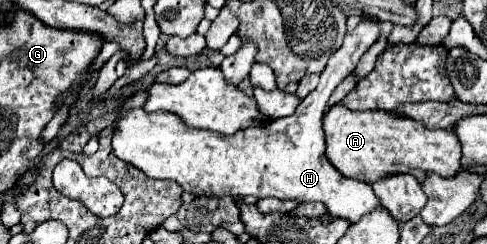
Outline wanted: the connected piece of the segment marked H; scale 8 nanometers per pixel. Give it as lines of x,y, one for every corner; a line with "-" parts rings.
378,22
374,24
358,24
352,34
344,38
342,48
338,48
332,58
328,60
328,66
320,74
320,84
316,90
312,90
296,108
294,114
276,118
264,126
250,126
246,130
240,130
232,136
216,134
212,130
192,130
180,122
174,114
168,112
144,112
142,108
122,112
120,122
116,124
112,148
114,152
128,164
140,168
146,176
158,178
158,180
176,180
184,192
190,192
194,196
256,196
256,198
278,198
278,200
296,200
296,202
322,202
326,206
326,212
336,218
344,218
348,222
358,222
364,214
370,214
372,210
382,208
380,200
376,198
372,186
368,182
346,178
342,176
324,156
324,130
322,130
322,116
324,108
328,104
330,94
336,90
336,86
354,72
358,60
362,54
378,40
380,28

